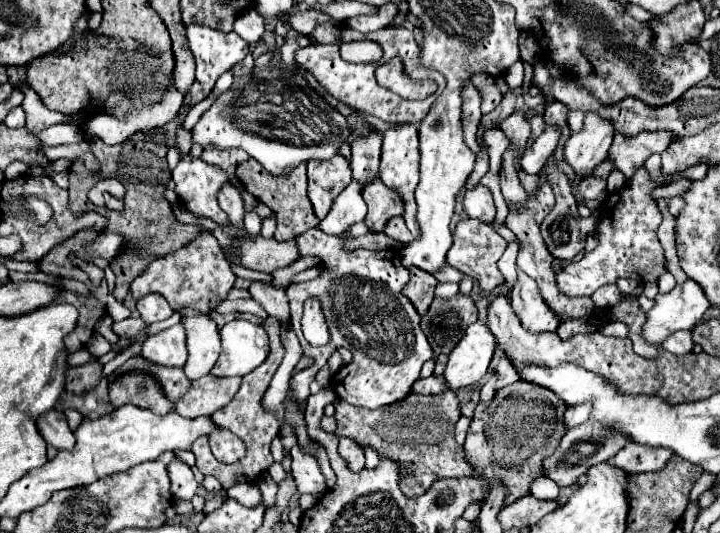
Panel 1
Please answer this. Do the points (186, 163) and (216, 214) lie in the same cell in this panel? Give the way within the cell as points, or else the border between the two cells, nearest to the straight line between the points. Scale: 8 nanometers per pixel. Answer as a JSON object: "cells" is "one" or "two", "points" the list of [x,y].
{"cells":"one","points":[[203,178]]}

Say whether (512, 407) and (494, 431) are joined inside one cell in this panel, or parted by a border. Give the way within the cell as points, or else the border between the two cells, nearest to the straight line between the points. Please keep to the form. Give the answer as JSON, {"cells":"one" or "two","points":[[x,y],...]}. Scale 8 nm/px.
{"cells":"one","points":[[509,423]]}

